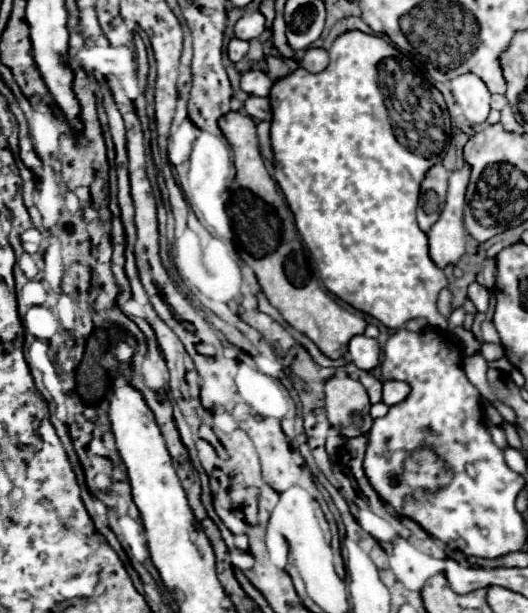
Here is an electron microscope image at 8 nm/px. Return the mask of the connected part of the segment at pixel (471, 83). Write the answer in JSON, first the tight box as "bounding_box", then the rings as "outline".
{"bounding_box":[452,74,490,124],"outline":[[[462,74],[452,80],[452,94],[472,124],[486,122],[490,112],[488,86],[476,74]]]}

